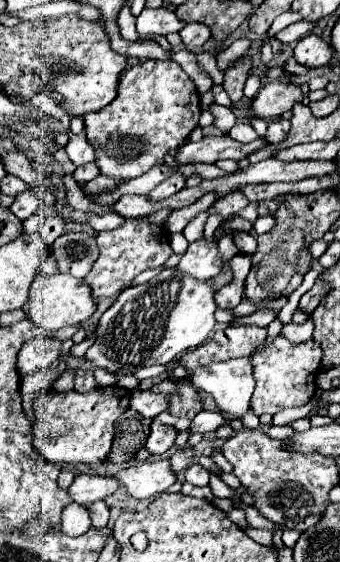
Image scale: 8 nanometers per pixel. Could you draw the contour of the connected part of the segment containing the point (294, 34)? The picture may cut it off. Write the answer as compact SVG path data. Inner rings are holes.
M302 20L298 24L292 24L288 28L284 28L282 32L278 32L278 40L284 42L284 44L290 44L290 42L298 42L300 38L304 38L306 34L310 34L314 30L316 22L308 22L308 20Z

